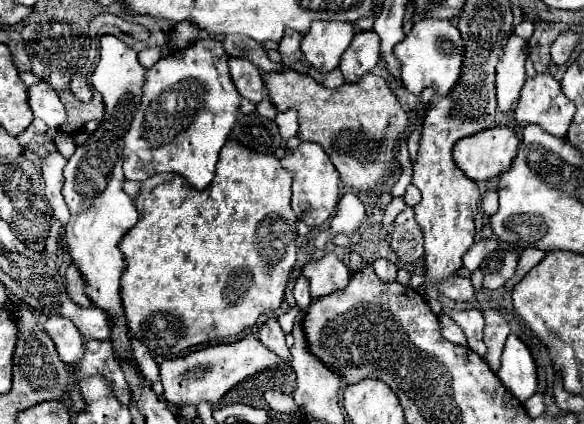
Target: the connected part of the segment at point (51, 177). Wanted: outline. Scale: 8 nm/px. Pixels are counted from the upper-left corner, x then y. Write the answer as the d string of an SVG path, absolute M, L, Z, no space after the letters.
M58 151L48 153L42 161L42 177L44 177L44 185L46 185L46 197L54 209L56 219L62 221L62 225L66 225L66 221L70 217L68 207L62 197L62 185L64 185L62 169L64 169L64 165L66 165L66 157L62 157Z

